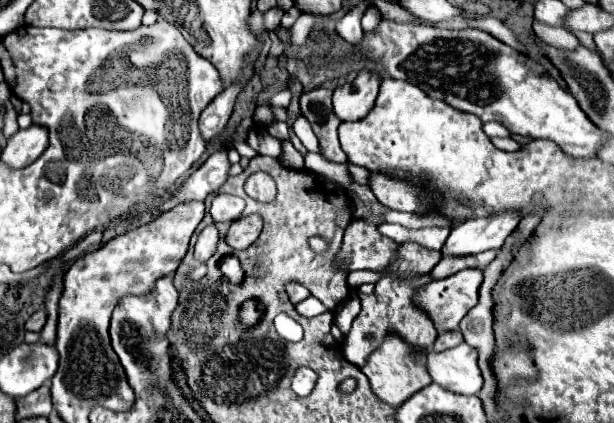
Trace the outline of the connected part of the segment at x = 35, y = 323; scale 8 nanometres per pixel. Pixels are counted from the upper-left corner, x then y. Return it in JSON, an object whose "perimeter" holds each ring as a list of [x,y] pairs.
{"perimeter":[[[38,310],[36,314],[32,314],[32,316],[28,318],[28,322],[26,322],[24,328],[30,330],[30,332],[40,332],[44,324],[46,324],[46,310]]]}

